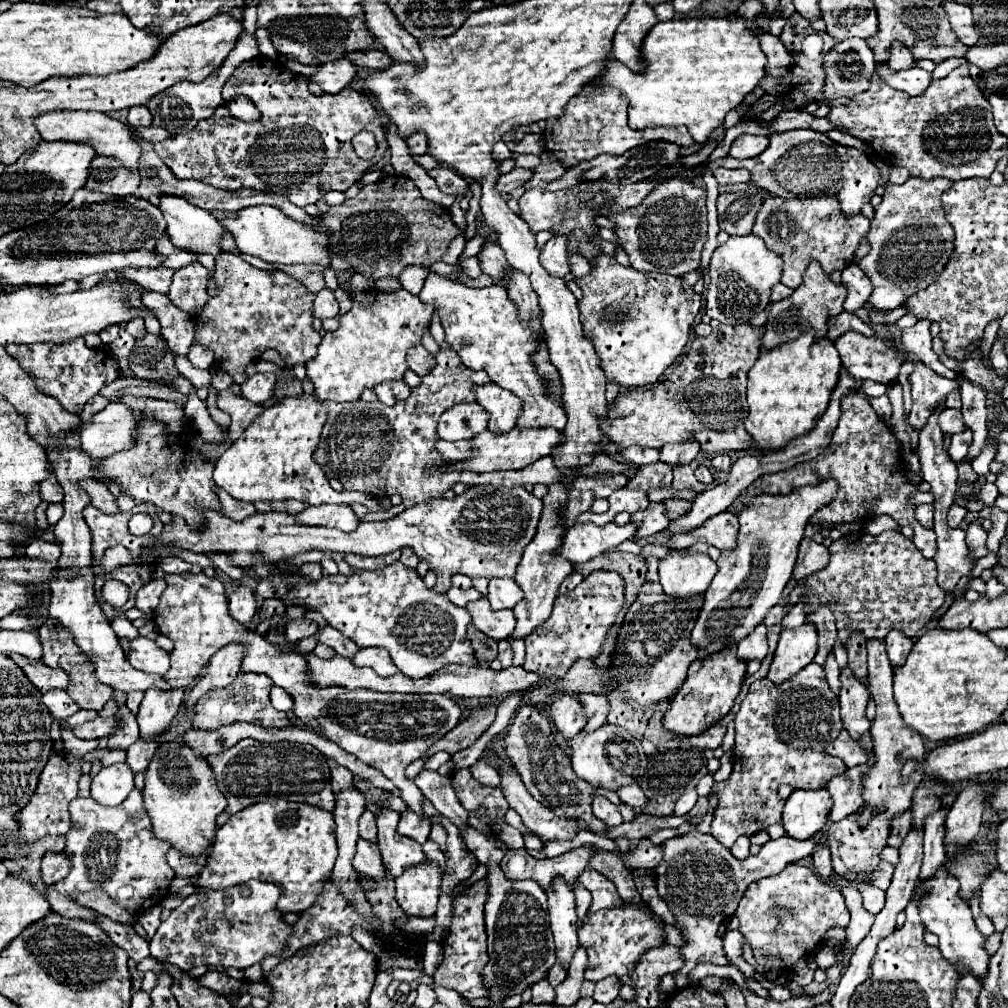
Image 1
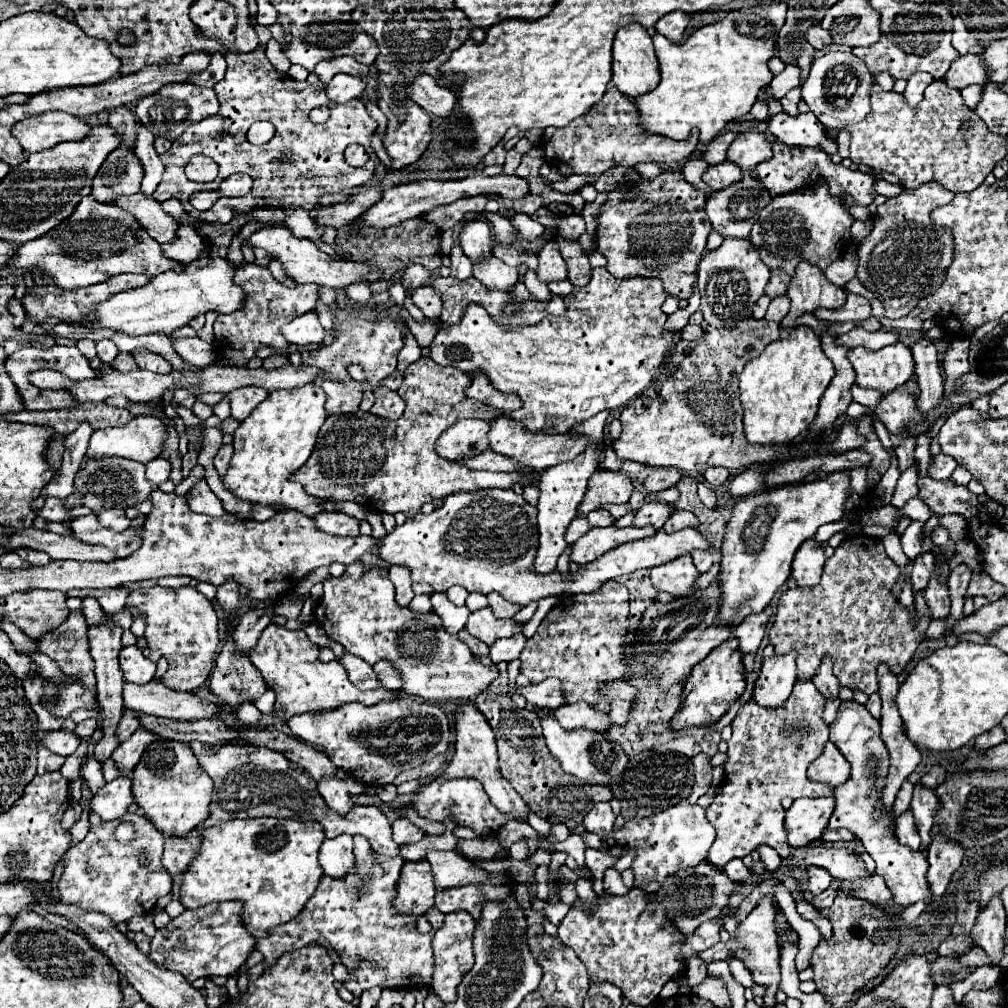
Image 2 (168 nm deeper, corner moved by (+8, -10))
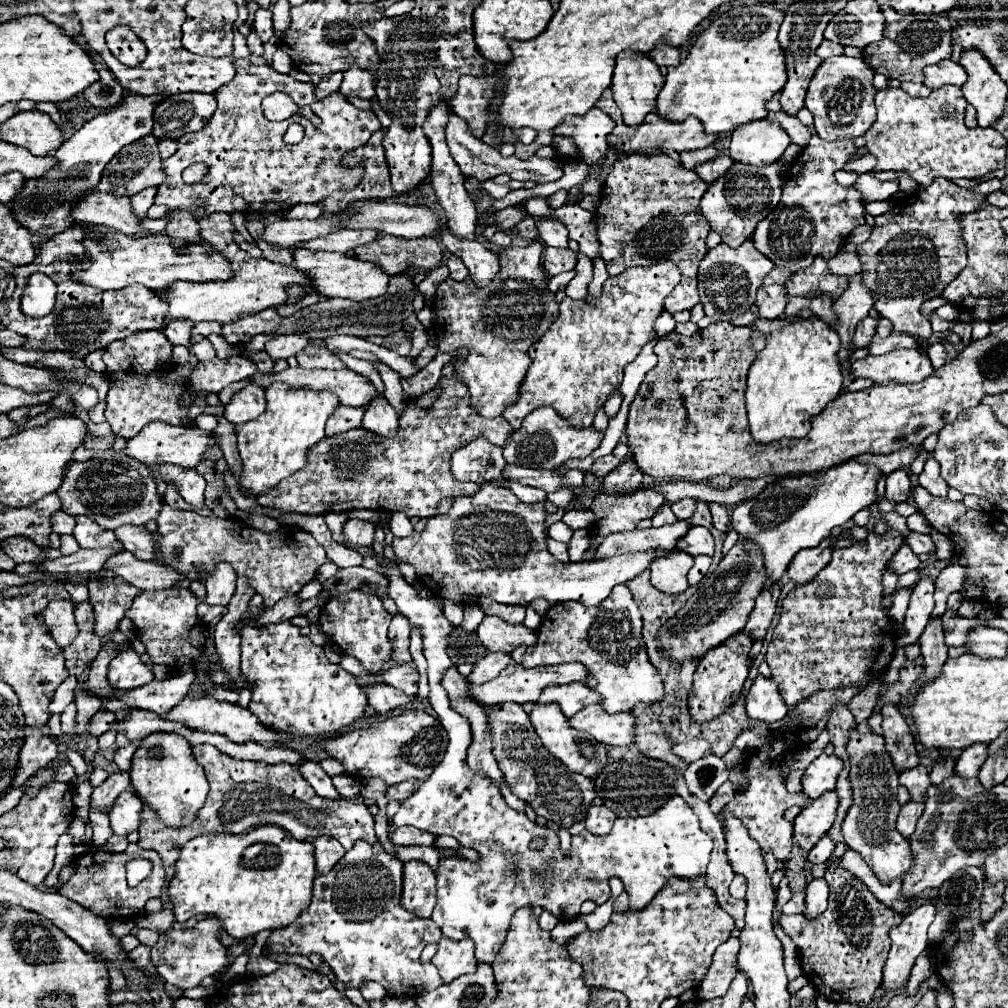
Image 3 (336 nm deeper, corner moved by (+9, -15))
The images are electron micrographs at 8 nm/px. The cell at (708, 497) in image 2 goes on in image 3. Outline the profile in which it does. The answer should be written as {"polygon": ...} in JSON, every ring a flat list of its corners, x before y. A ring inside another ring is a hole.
{"polygon":[[710,504,710,512,712,512,712,520,714,520,714,528,720,530,722,534,728,532,728,524,730,524,730,514,726,512,724,506,718,504]]}

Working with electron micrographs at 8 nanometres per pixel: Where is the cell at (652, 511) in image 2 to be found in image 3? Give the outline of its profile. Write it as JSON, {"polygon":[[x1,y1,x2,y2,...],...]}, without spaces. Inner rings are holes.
{"polygon":[[662,504,662,506,658,508,658,512,654,514,654,518,652,518,652,524,654,524,654,526,674,524,674,522,676,522,676,516,674,516,674,512,672,512,670,504]]}

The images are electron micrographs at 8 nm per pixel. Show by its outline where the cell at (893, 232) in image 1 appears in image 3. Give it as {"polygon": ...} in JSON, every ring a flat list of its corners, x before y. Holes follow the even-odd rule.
{"polygon":[[934,178,928,188,910,196,912,212,900,204,876,218,870,238,858,246,858,256,862,262,862,278,874,292,874,308,894,324,896,332,920,340,930,338,930,322,920,308,926,300,942,296,944,288,966,268,960,216,982,208,992,190,1000,190,1000,180,986,180,968,190,946,178]]}

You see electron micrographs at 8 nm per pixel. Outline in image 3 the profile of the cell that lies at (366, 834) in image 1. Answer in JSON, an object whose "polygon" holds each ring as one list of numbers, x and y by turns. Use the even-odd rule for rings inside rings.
{"polygon":[[356,841,328,876,314,878,308,910,302,910,290,926,274,930,266,948,286,954,318,954,346,988,360,988,362,982,374,980,386,988,387,995,411,998,426,988,438,988,442,984,438,968,420,962,420,952,426,944,438,942,442,932,430,918,416,918,400,906,402,866,398,858,376,856,372,844]]}

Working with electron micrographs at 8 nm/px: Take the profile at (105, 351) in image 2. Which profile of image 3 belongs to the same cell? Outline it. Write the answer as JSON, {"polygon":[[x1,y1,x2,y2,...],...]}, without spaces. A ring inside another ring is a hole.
{"polygon":[[90,352,90,356,84,358,86,368,90,368,90,370,94,370,94,372,104,372,104,370,106,370,106,364,102,362,102,354,104,354,104,352]]}

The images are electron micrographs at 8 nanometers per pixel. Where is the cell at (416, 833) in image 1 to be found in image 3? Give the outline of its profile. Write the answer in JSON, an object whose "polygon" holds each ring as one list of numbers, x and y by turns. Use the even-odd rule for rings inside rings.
{"polygon":[[412,826,396,828,390,834,390,840,396,846,416,846,416,844,418,846,434,846,434,836,430,832,422,832,422,830,412,828]]}

